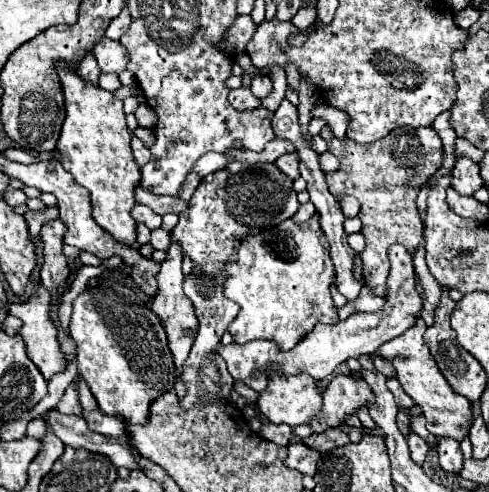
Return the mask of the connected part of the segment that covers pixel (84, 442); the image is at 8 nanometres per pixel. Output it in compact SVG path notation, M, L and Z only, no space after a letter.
M56 408L46 412L46 422L52 428L52 432L68 446L72 448L84 448L88 452L96 452L96 454L104 454L110 458L110 462L116 468L128 468L128 470L138 470L132 454L128 454L128 450L124 450L116 438L108 438L96 432L90 432L88 424L84 418L80 416L66 416L62 412L58 412Z

